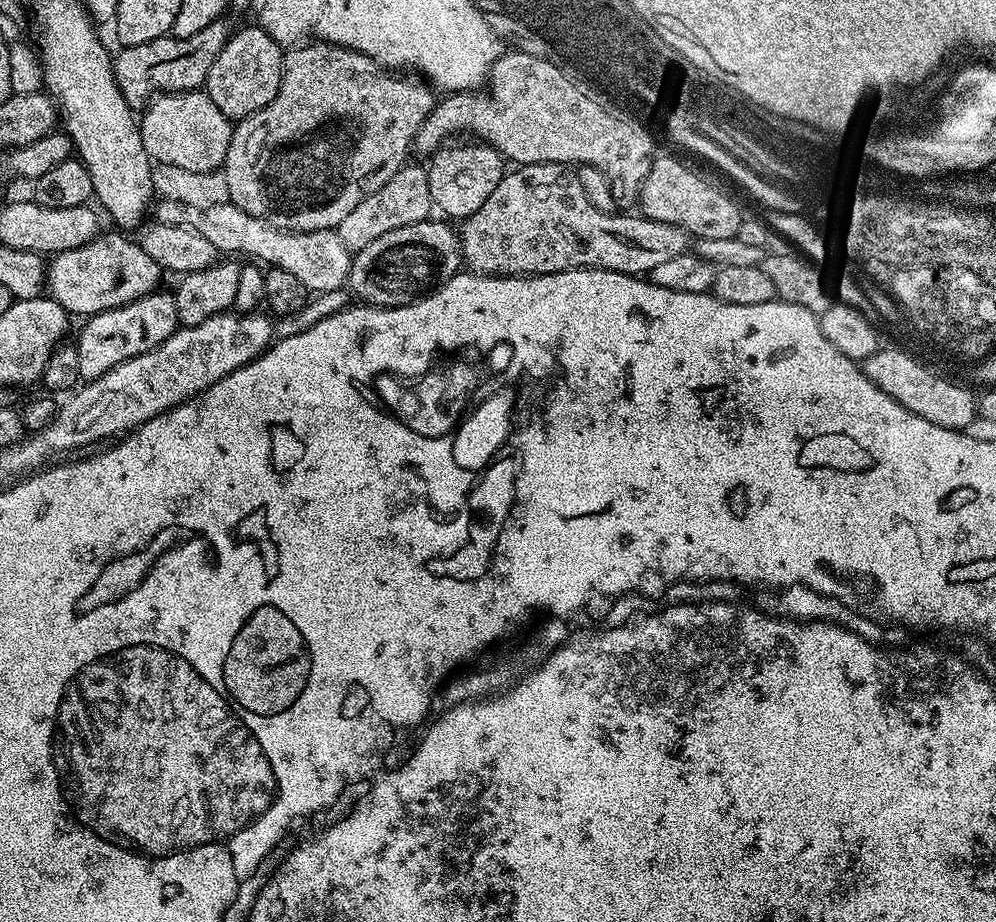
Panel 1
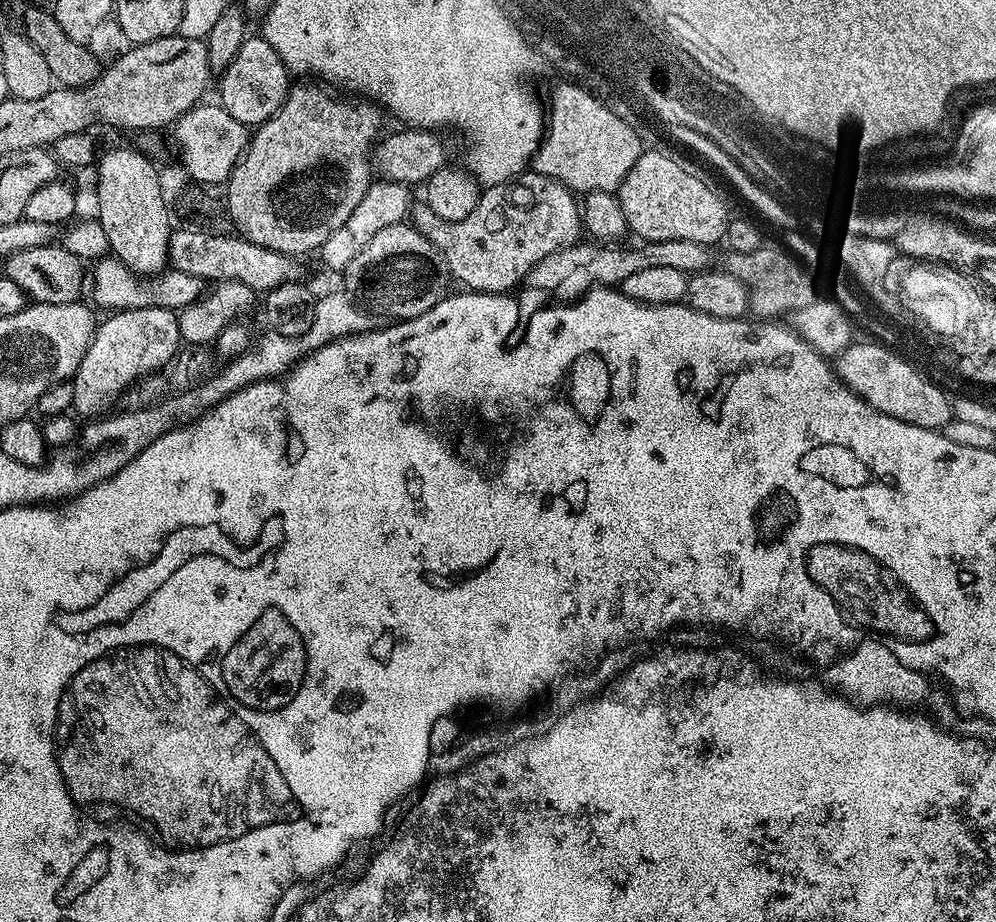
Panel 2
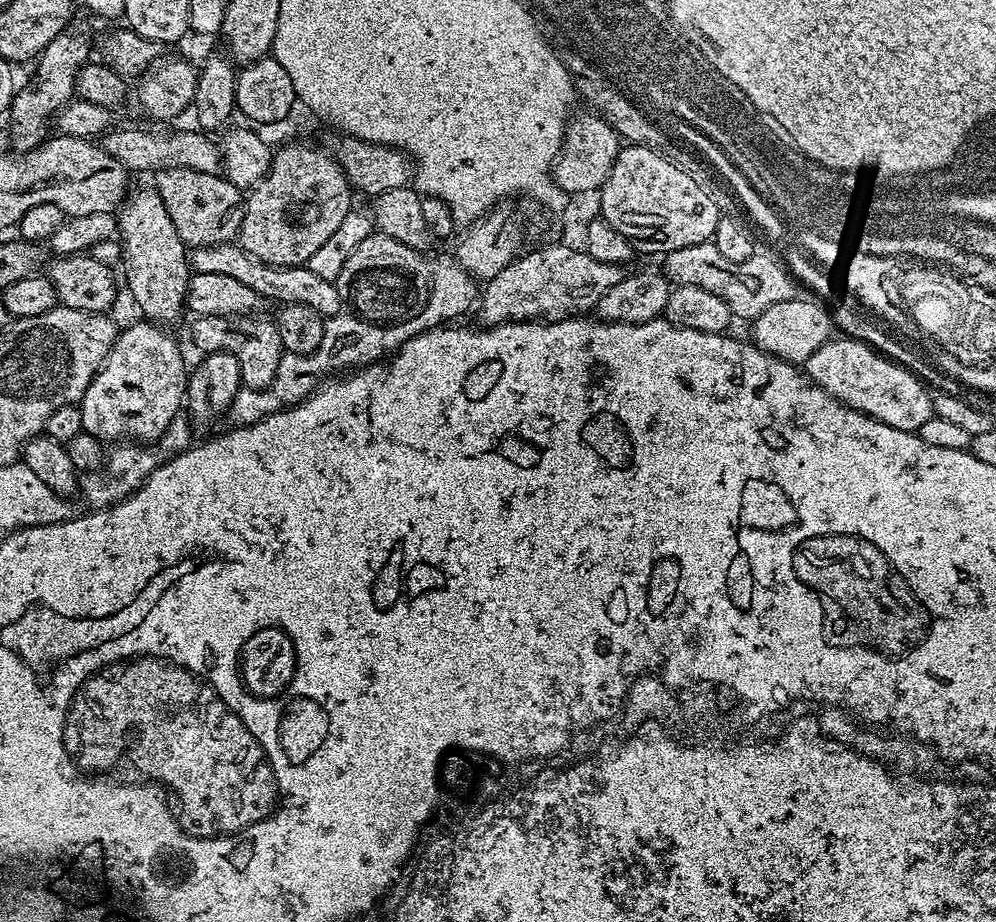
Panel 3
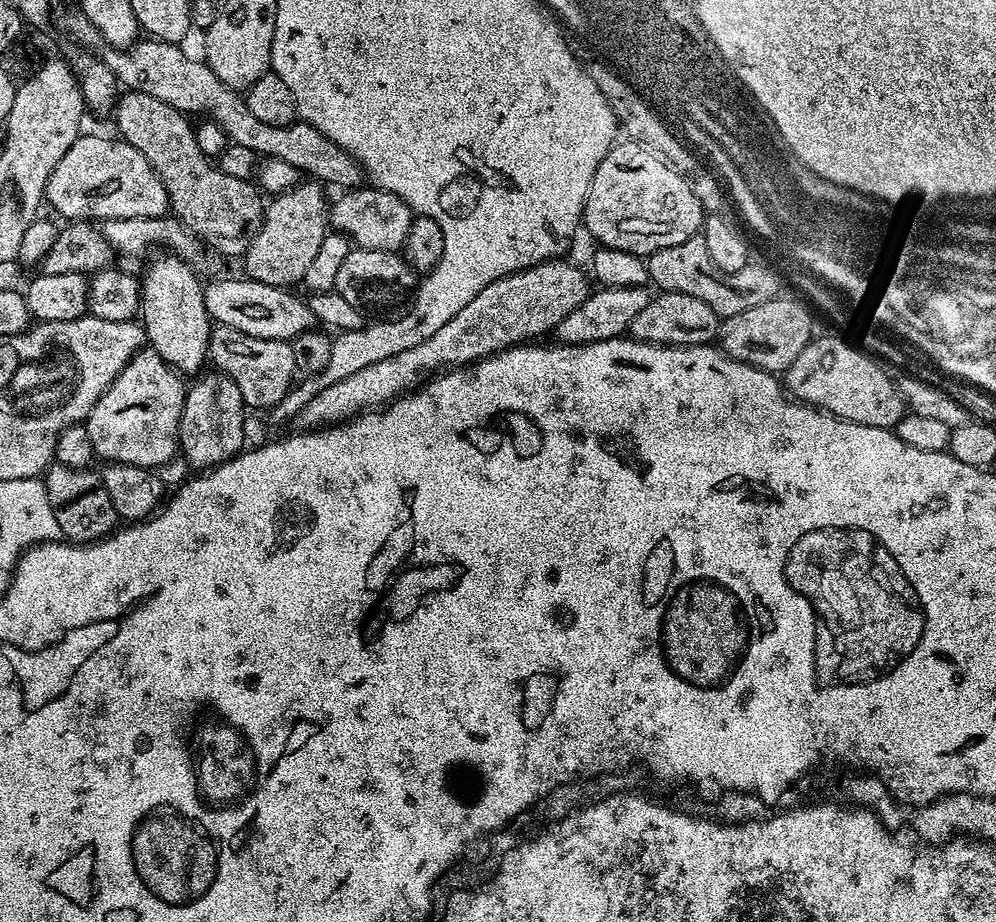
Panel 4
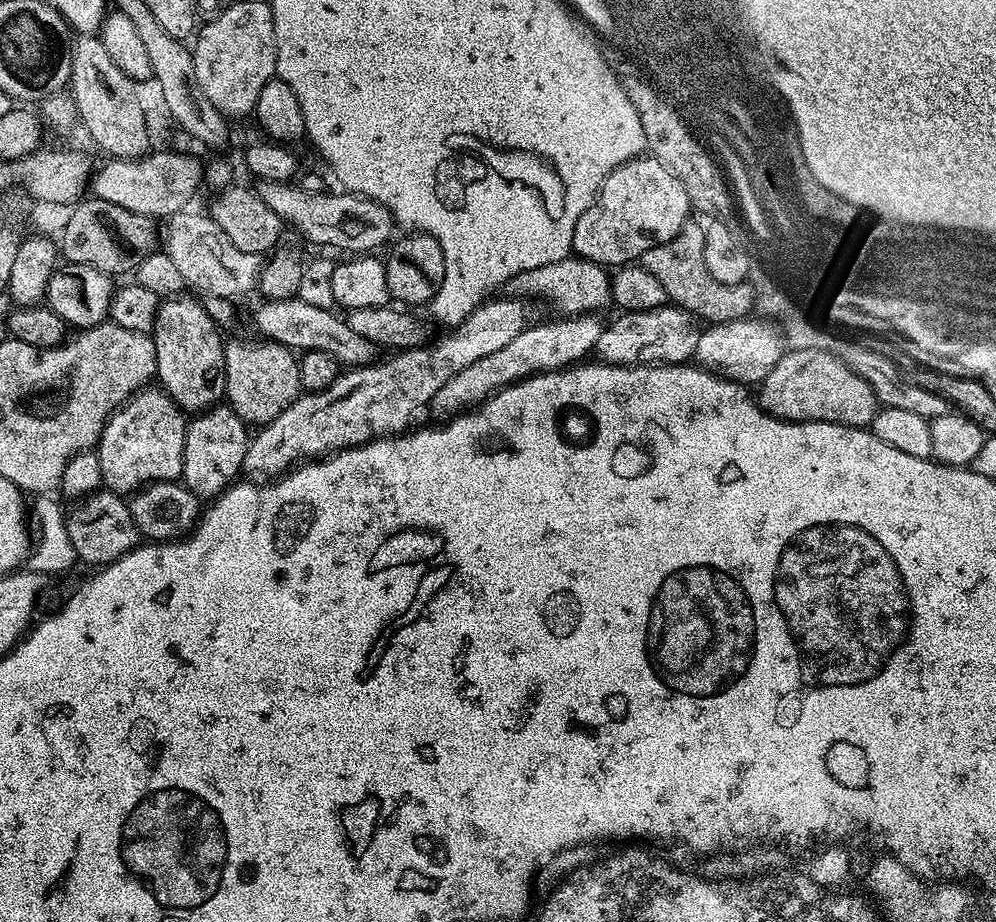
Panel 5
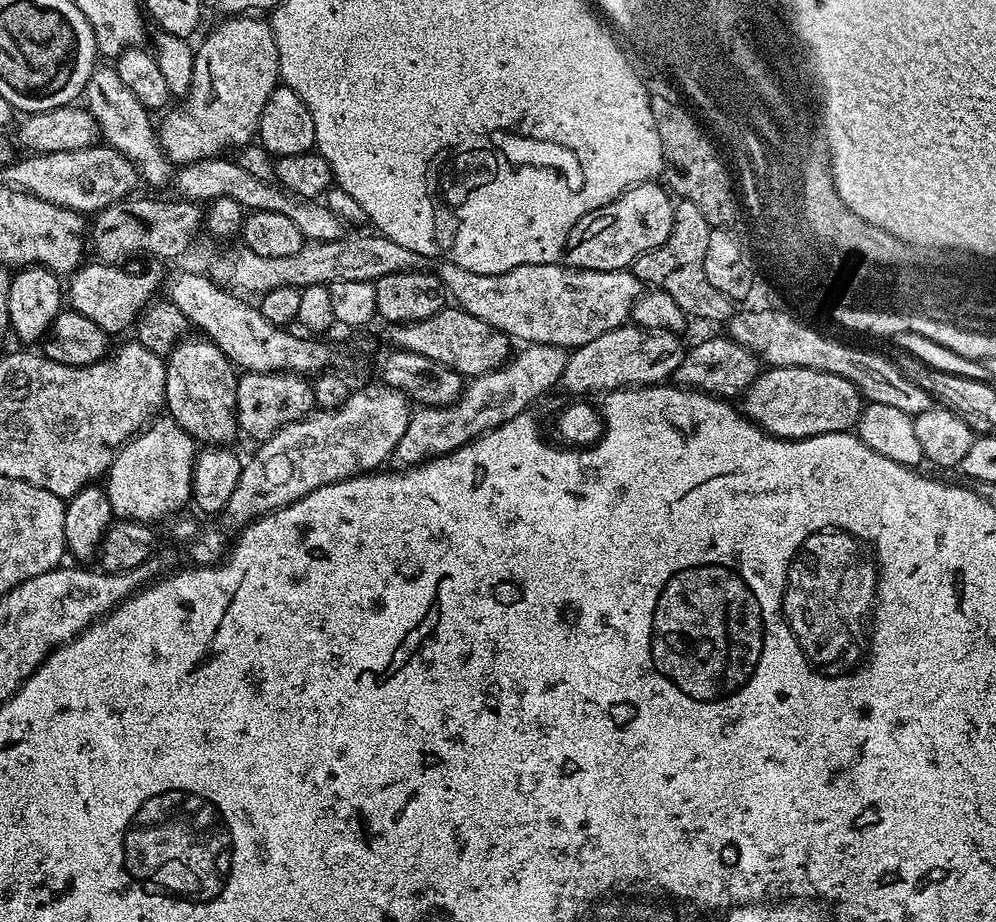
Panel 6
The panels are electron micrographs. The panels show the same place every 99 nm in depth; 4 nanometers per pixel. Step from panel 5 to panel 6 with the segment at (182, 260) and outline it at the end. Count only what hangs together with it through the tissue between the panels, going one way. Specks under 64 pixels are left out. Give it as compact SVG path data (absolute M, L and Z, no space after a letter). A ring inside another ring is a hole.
M345 234L338 240L305 242L294 254L286 254L286 258L262 258L262 254L254 254L249 248L240 246L237 252L218 257L212 264L210 275L217 284L237 293L263 294L275 288L302 289L315 284L362 280L374 282L386 274L410 272L425 267L425 257L419 256L414 250L406 250L406 246L398 246L398 242L390 242L390 238L385 236L371 235Z

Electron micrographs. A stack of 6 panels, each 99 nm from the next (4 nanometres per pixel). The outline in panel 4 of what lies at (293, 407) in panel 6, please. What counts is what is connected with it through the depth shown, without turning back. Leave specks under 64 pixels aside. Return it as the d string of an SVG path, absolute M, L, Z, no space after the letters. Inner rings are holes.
M221 326L213 327L210 334L208 360L213 369L225 372L227 376L234 378L249 409L271 410L275 404L282 402L282 398L286 398L298 376L289 341L254 338L238 330Z

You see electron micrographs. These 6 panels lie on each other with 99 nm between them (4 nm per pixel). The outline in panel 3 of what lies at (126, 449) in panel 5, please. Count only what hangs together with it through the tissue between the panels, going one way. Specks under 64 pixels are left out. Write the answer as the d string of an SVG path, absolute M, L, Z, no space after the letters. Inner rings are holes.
M139 322L121 331L112 344L110 354L103 366L96 371L96 377L80 399L84 431L101 442L155 442L168 429L170 422L182 410L188 390L189 365L184 365L180 344L171 336L167 327L155 322Z

